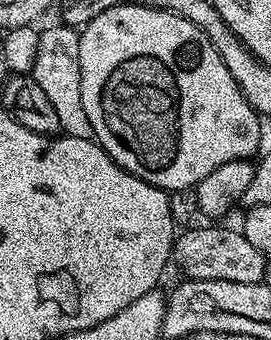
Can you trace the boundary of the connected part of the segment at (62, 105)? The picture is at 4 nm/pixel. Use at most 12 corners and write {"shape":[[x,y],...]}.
{"shape":[[80,31],[39,35],[29,71],[69,138],[94,139],[81,104]]}

